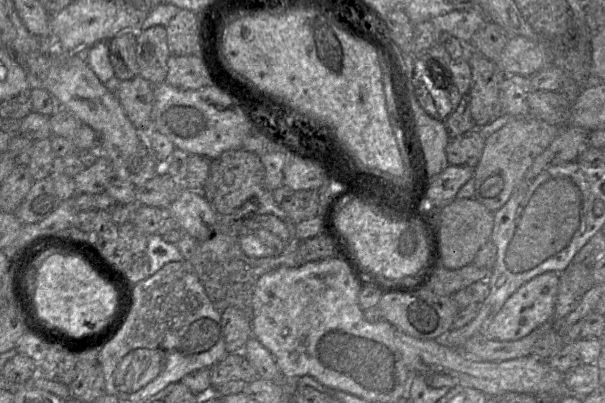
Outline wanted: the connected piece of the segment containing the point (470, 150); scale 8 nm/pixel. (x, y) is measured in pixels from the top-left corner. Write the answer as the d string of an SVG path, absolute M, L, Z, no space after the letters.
M478 128L450 138L445 148L449 164L475 167L482 156L485 140Z

